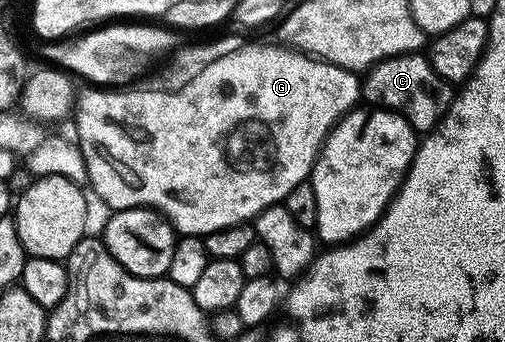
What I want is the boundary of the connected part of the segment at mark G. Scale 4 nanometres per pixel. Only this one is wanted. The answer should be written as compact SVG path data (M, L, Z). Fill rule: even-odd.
M272 42L273 44L245 44L242 48L237 48L234 52L229 50L222 51L221 57L218 58L217 64L213 64L213 68L205 68L205 72L201 72L201 76L197 76L197 80L193 80L193 84L189 84L189 88L185 88L185 92L177 92L177 96L149 96L149 92L133 92L133 96L97 96L97 92L82 91L75 100L75 117L77 116L77 136L75 135L76 143L81 149L85 165L87 166L87 174L89 175L87 184L88 187L93 187L93 192L109 207L109 210L120 210L123 208L156 208L165 218L173 225L174 229L181 236L200 236L204 238L207 234L211 234L215 230L223 230L227 226L235 226L252 221L263 210L267 210L273 204L279 204L284 201L287 194L291 194L291 190L295 190L295 186L306 183L310 179L313 171L313 164L317 160L317 156L321 153L321 146L325 139L329 137L329 131L333 129L341 117L346 116L348 112L353 111L358 107L359 101L362 99L361 85L362 77L356 72L349 71L348 68L340 68L334 64L329 64L325 60L318 60L306 53L295 52L291 48L282 46L280 43Z

